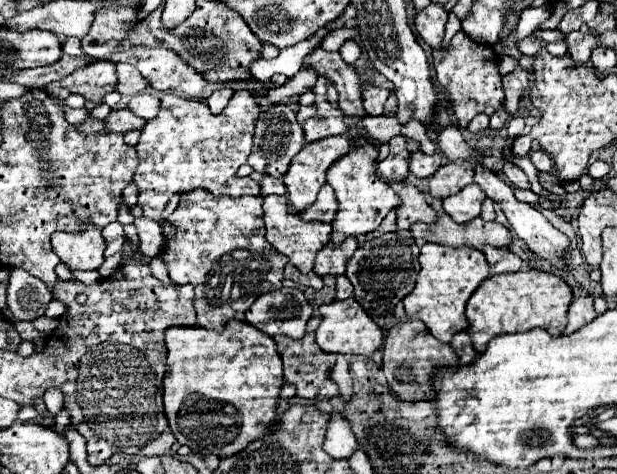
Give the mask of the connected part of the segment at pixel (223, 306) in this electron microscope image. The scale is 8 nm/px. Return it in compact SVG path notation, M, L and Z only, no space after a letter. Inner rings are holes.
M193 189L189 193L181 195L179 207L173 211L173 215L167 219L171 227L175 227L175 237L167 239L161 257L167 265L169 277L175 285L191 283L195 287L195 309L199 317L199 325L205 329L221 331L225 329L225 323L231 319L243 319L245 311L253 305L253 301L269 293L273 289L283 287L283 269L289 263L289 259L281 253L277 253L271 243L265 239L265 223L263 223L263 197L217 197L211 195L205 189Z

